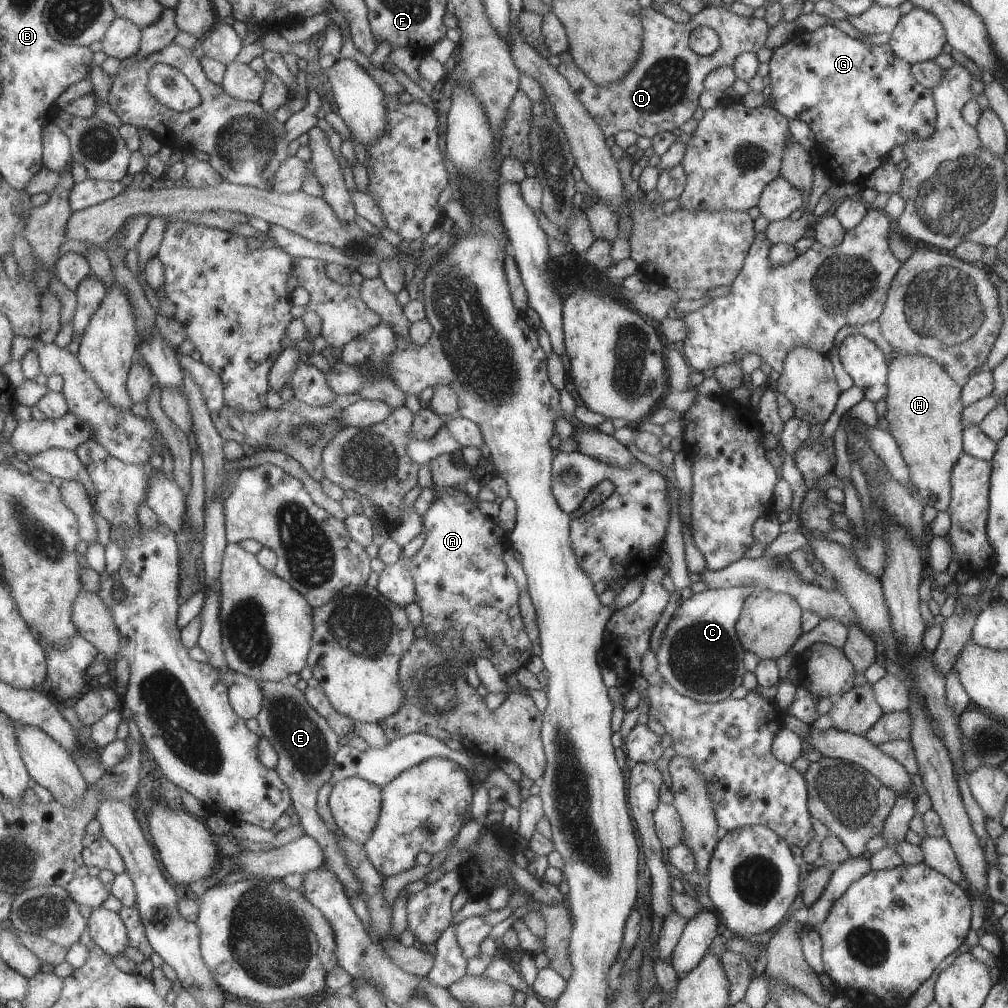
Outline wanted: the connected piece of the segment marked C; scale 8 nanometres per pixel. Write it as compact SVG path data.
M751 585L705 589L677 605L655 653L663 682L698 703L718 703L729 697L733 688L741 685L741 677L746 672L742 663L745 650L734 624L738 621L745 598L763 588Z

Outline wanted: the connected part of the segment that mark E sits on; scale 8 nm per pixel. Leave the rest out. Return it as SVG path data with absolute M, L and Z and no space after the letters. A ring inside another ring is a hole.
M258 681L265 698L261 712L256 716L260 722L263 736L270 742L279 754L276 770L289 787L293 799L293 809L297 810L303 828L321 845L325 853L323 868L332 872L344 888L347 898L361 896L361 883L349 866L348 858L338 845L336 836L325 826L325 820L319 814L317 798L321 786L331 778L334 758L331 754L337 752L337 735L332 731L327 719L311 706L306 692L288 681Z

